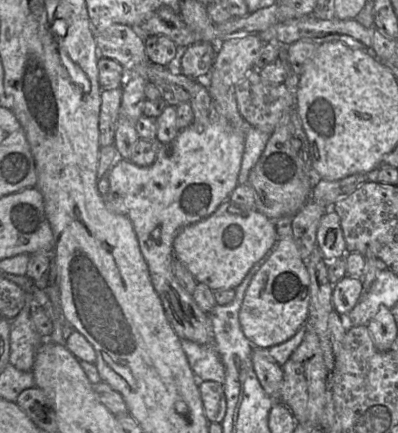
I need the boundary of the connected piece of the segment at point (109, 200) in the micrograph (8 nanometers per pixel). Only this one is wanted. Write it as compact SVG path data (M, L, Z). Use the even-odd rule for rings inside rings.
M223 118L210 121L204 128L196 128L193 123L180 130L169 143L163 144L156 159L150 166L139 167L130 160L118 158L109 170L109 191L105 197L107 208L116 214L127 216L135 230L141 253L147 263L151 282L161 299L166 317L180 339L197 344L213 344L212 321L178 283L173 271L173 243L178 233L185 227L210 216L227 199L238 185L245 149L245 136L235 131Z

